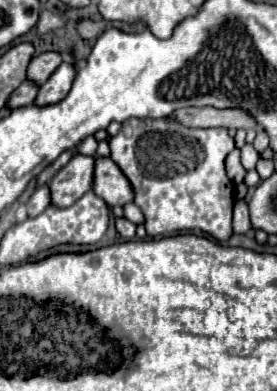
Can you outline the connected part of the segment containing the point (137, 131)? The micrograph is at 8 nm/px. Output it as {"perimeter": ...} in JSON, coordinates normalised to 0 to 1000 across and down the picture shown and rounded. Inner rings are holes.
{"perimeter":[[[469,302],[440,317],[440,332],[397,353],[404,409],[477,465],[491,496],[491,527],[527,552],[534,604],[621,604],[650,593],[744,593],[765,609],[809,619],[838,604],[838,527],[845,527],[845,471],[816,450],[809,409],[845,384],[845,358],[809,327],[671,327],[628,307],[599,302]]]}

